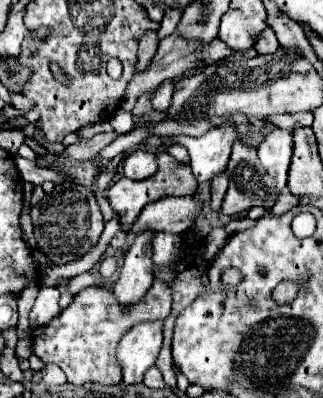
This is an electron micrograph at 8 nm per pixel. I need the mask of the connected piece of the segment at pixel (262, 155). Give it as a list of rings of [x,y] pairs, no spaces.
[[[272,127],[264,133],[258,145],[258,159],[278,181],[278,191],[286,187],[286,175],[292,157],[292,131]]]

